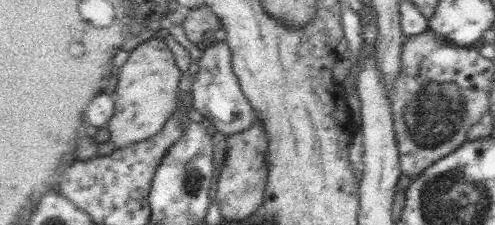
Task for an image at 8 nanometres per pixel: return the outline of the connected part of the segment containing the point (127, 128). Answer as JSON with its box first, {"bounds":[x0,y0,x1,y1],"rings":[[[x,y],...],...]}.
{"bounds":[107,37,182,148],"rings":[[[152,37],[138,45],[128,61],[120,67],[118,89],[116,89],[115,110],[107,123],[110,140],[116,148],[144,142],[156,135],[168,118],[177,109],[178,84],[182,72],[179,70],[173,51],[164,39]]]}

